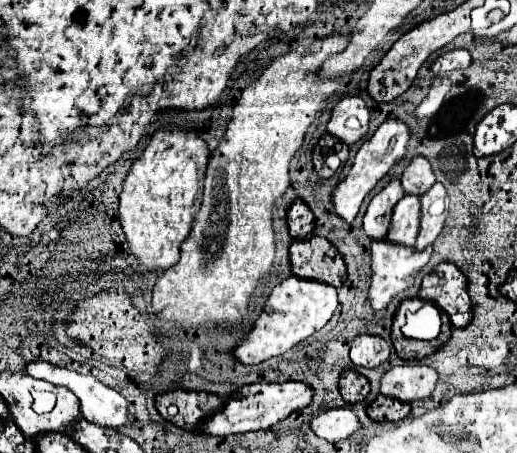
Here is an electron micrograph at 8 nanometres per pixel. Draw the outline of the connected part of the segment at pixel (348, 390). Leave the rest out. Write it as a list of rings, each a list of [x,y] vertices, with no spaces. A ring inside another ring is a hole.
[[[349,368],[339,378],[339,392],[349,404],[361,402],[369,394],[369,380],[363,374]]]

